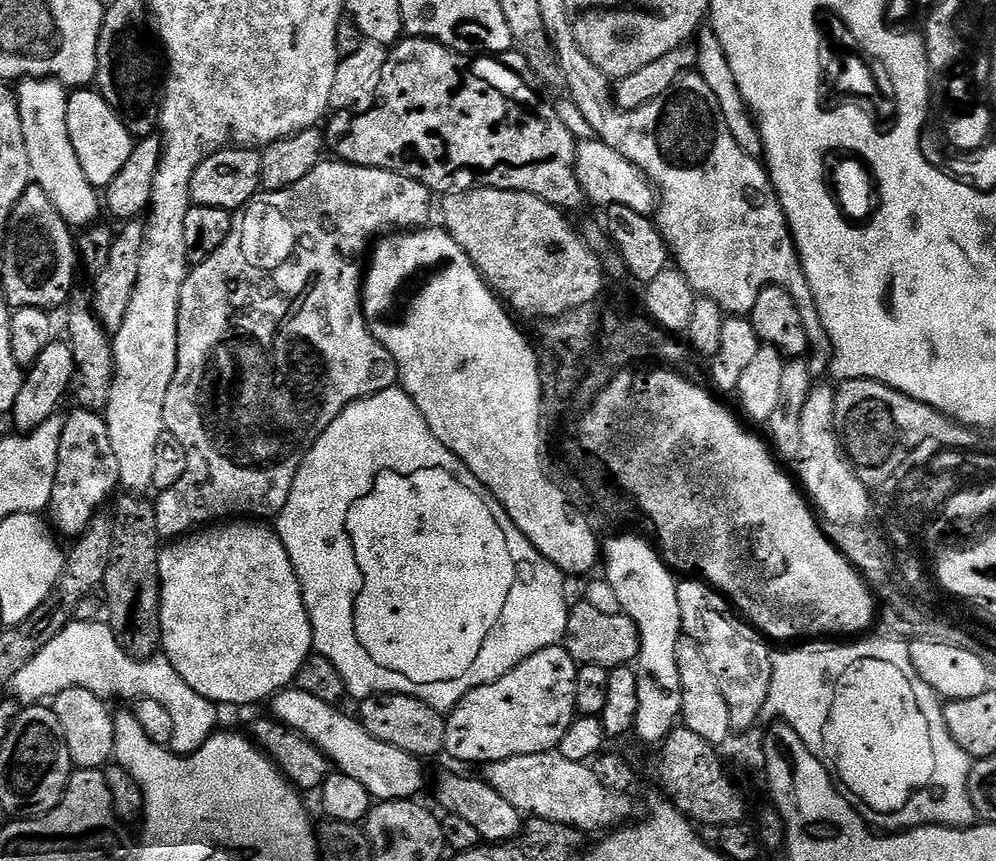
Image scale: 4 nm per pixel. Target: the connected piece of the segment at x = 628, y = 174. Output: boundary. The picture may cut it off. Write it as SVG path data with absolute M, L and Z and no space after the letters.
M599 138L581 140L576 146L576 177L589 201L600 204L601 209L610 206L626 206L643 216L652 216L658 207L655 184L630 158L622 158L618 150L606 146Z

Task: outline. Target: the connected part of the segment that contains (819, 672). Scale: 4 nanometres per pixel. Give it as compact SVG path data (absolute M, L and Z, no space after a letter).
M900 638L888 639L892 640L864 640L861 644L808 642L803 646L789 647L792 648L789 652L779 653L777 651L772 658L772 681L770 682L770 694L766 698L764 716L768 718L776 716L772 718L788 724L815 756L823 757L833 781L838 785L846 802L850 802L850 806L854 806L856 813L869 825L880 830L907 830L922 828L926 824L943 824L946 828L969 827L977 819L972 799L968 793L968 775L974 763L973 757L965 754L962 746L958 746L958 742L954 742L950 730L946 730L941 697L937 696L936 691L921 678L918 670L914 670L914 662L910 658L908 644Z

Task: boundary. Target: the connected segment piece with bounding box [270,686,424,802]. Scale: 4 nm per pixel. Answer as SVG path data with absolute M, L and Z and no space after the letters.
M294 686L276 693L270 701L271 715L287 728L293 728L298 734L310 738L317 744L334 765L335 771L350 774L357 782L362 782L370 790L373 801L411 800L419 797L424 788L424 768L421 757L406 754L390 742L378 742L367 732L355 715L347 716L335 704L321 702Z

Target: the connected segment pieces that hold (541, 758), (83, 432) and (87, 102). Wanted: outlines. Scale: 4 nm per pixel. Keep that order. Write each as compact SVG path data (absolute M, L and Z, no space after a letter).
M558 750L538 754L518 754L514 758L490 762L483 765L482 778L494 790L498 790L498 794L502 794L502 798L506 798L506 802L510 802L510 806L514 806L514 810L518 810L521 817L558 822L581 834L587 832L604 834L627 825L633 819L631 800L633 797L629 793L606 790L606 786L602 786L598 783L598 778L594 778L588 764L570 762L570 758L562 758Z
M81 407L75 411L64 416L62 446L58 446L58 474L54 478L50 505L50 520L55 531L61 537L71 538L79 538L92 525L93 520L101 515L100 507L108 499L111 501L117 495L116 488L121 487L118 457L114 454L110 430L103 415Z
M76 90L68 97L66 126L70 130L70 142L74 142L74 154L78 154L78 162L82 162L82 174L86 174L86 178L96 189L103 190L107 188L110 182L114 182L118 170L122 170L122 166L126 166L126 158L130 158L134 143L134 138L128 132L127 126L122 122L119 112L110 107L100 97L99 91Z

